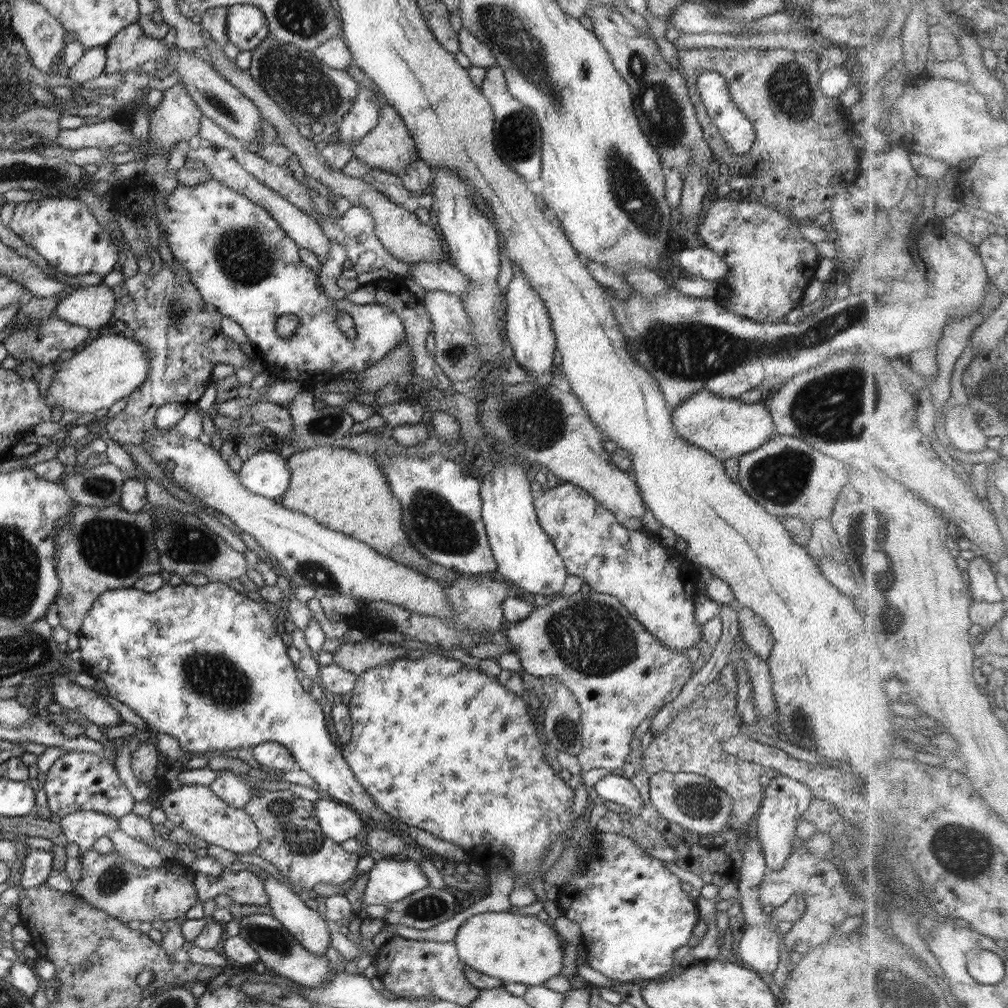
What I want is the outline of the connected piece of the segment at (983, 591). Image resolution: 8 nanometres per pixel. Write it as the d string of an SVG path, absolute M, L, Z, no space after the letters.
M978 556L969 562L969 581L977 602L1003 602L1005 596L999 585L999 573L994 572L993 563Z

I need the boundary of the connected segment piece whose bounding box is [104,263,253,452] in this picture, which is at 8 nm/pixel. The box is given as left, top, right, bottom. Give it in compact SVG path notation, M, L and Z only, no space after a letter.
M163 263L162 269L156 275L151 272L138 273L130 278L124 278L122 282L111 288L116 297L114 318L126 322L127 326L134 330L134 341L145 347L150 359L146 378L142 384L128 397L124 409L104 424L109 436L120 441L120 446L124 448L126 444L132 444L132 446L143 446L149 452L145 438L158 430L155 425L156 411L170 403L198 403L205 389L212 383L212 369L215 364L228 363L241 368L249 365L253 360L242 353L236 341L223 334L220 324L223 315L217 309L205 304L185 268L183 266L179 268L176 275L172 271Z

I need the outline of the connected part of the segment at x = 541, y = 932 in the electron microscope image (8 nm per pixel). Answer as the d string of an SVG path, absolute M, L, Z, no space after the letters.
M483 912L467 918L456 931L454 940L459 959L470 968L498 978L504 983L519 982L528 986L544 985L550 977L558 976L562 970L564 944L551 924L539 920L536 915L506 912Z

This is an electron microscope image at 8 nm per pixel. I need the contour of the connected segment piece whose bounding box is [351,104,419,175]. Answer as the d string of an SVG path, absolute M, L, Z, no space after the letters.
M382 105L379 111L379 120L377 126L372 132L360 137L351 144L353 156L365 162L369 167L390 171L392 174L400 174L406 165L409 165L416 157L419 158L414 144L414 139L408 133L406 125L398 112L392 106Z

